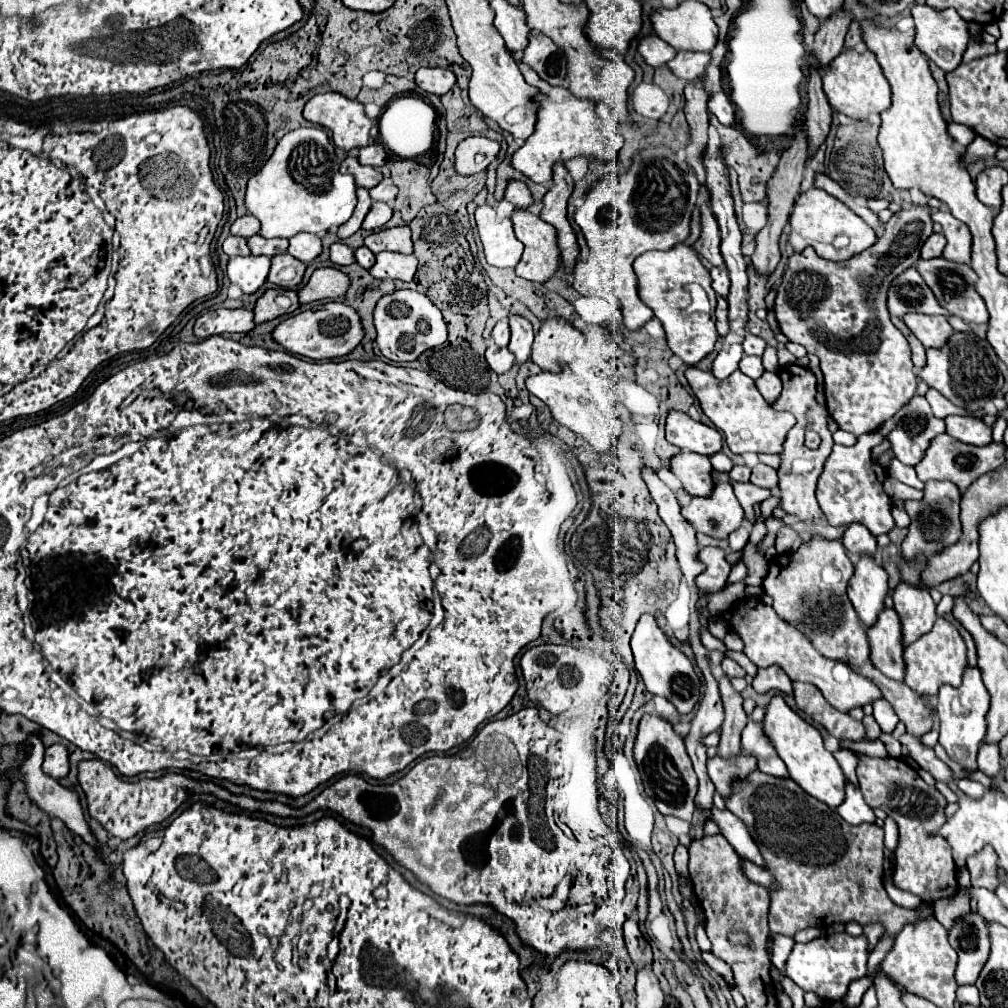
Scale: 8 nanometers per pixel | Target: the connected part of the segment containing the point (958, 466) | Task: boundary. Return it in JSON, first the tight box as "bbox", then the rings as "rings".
{"bbox":[915,434,1003,492],"rings":[[[939,434],[937,438],[931,440],[923,460],[915,466],[919,480],[951,480],[953,484],[957,484],[961,488],[961,492],[965,492],[965,488],[977,480],[979,476],[983,476],[989,470],[995,470],[1003,464],[1003,444],[987,444],[987,446],[971,446],[971,444],[963,444],[959,440],[953,440],[947,434]]]}

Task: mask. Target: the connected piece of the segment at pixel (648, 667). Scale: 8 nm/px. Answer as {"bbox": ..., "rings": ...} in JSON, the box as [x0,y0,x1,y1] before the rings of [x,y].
{"bbox":[631,614,701,714],"rings":[[[651,614],[641,616],[641,620],[633,632],[633,638],[631,638],[631,650],[635,656],[635,668],[637,668],[639,676],[643,678],[647,690],[651,694],[665,696],[669,702],[673,702],[673,706],[677,708],[679,714],[689,714],[701,698],[701,680],[699,680],[691,660],[677,646],[673,646],[667,640],[667,636],[657,626],[657,622]]]}

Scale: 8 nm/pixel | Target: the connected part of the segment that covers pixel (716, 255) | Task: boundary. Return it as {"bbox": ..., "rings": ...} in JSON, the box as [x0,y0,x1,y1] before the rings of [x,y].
{"bbox":[693,194,723,266],"rings":[[[709,194],[705,198],[705,202],[699,206],[699,210],[701,210],[701,236],[693,246],[701,256],[705,256],[709,260],[709,264],[719,266],[719,264],[723,264],[723,256],[719,250],[721,232],[719,232],[719,224],[715,220],[715,214],[711,212]]]}

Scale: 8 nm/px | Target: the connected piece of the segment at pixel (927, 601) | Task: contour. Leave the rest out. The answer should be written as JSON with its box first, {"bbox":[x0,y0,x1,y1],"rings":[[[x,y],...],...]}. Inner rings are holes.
{"bbox":[893,582,937,646],"rings":[[[899,582],[897,588],[893,590],[893,602],[903,624],[905,646],[911,644],[911,640],[923,636],[923,632],[929,632],[933,628],[937,614],[935,614],[935,602],[927,588]]]}

